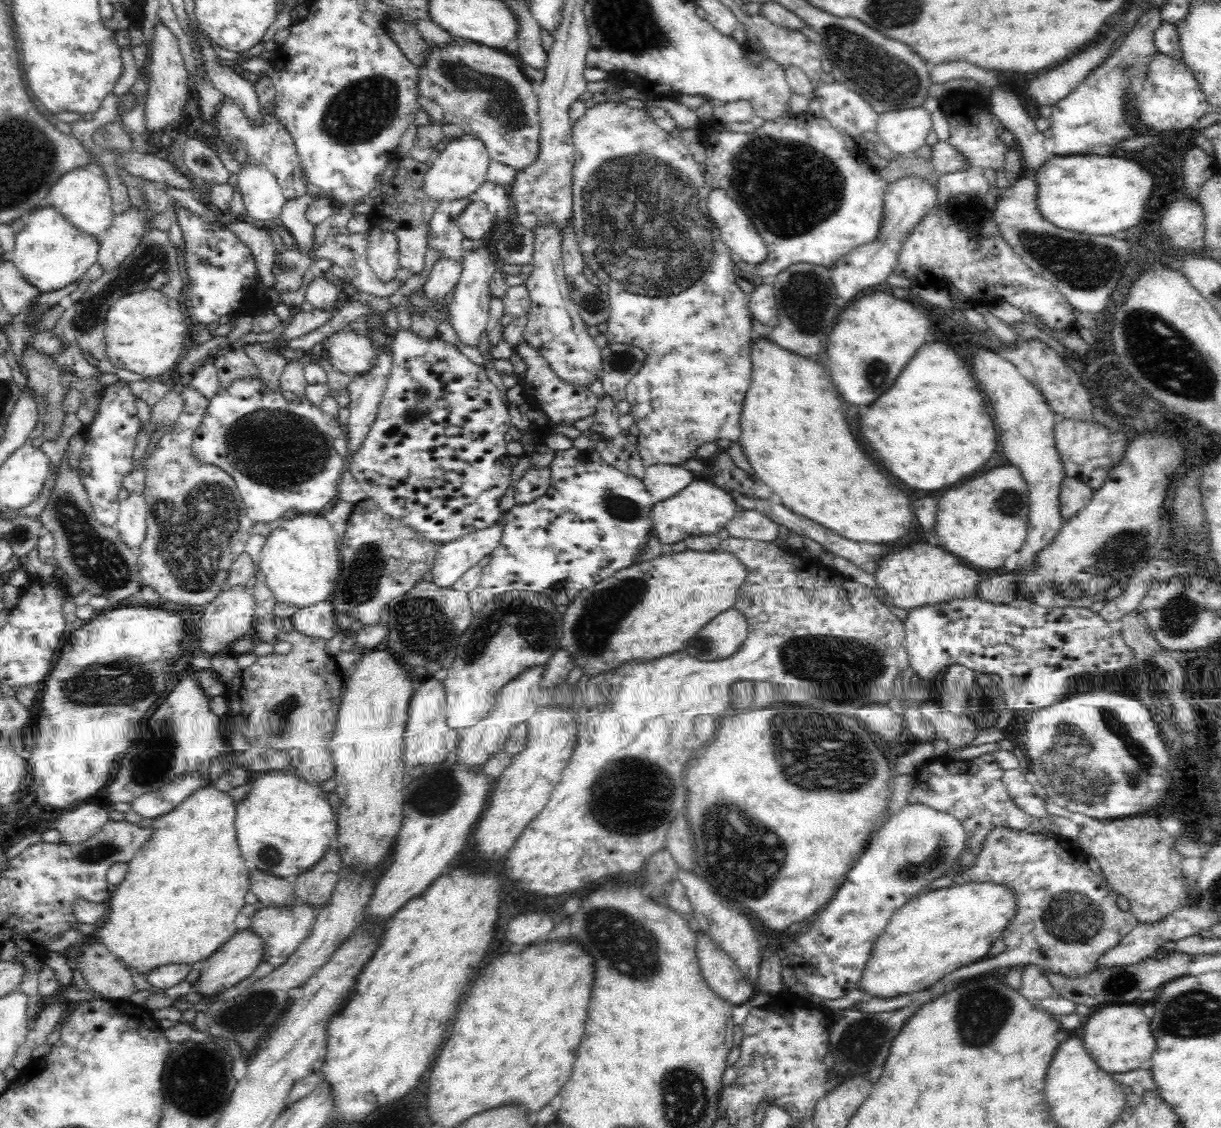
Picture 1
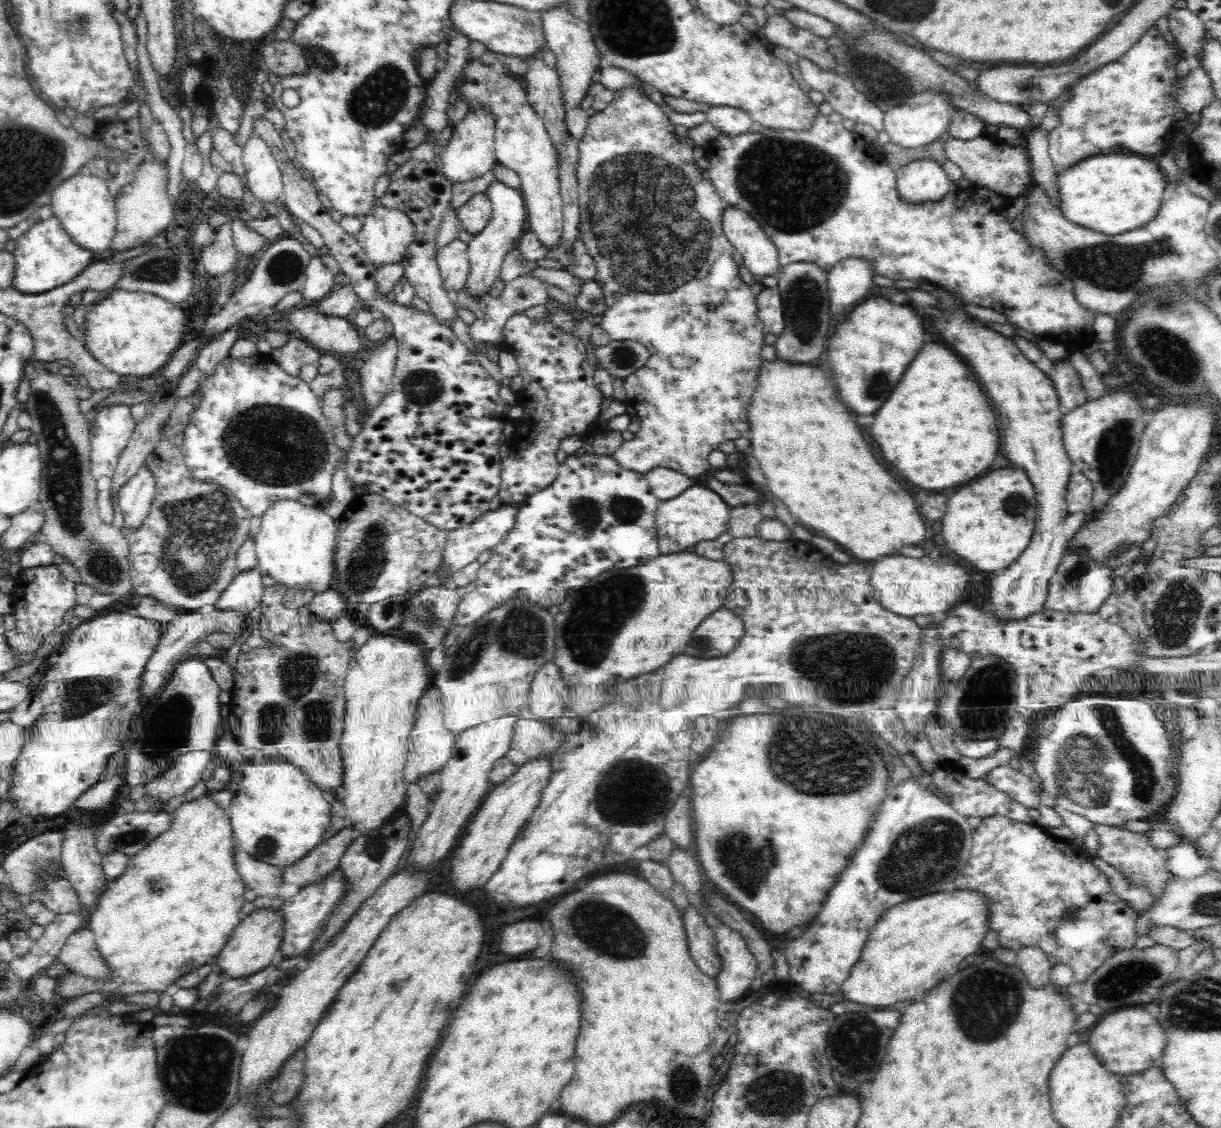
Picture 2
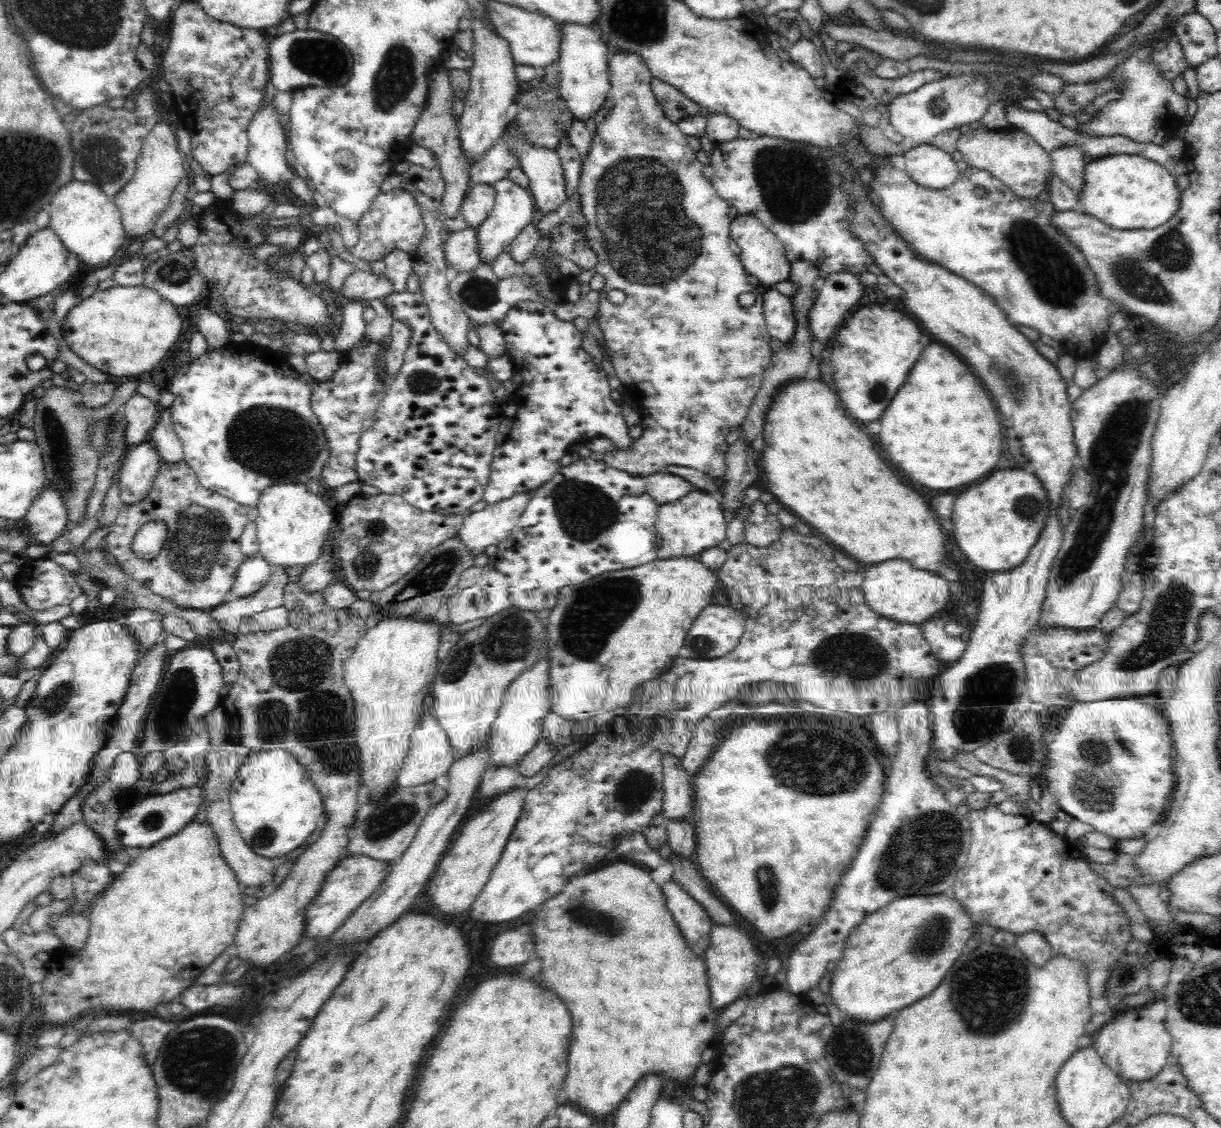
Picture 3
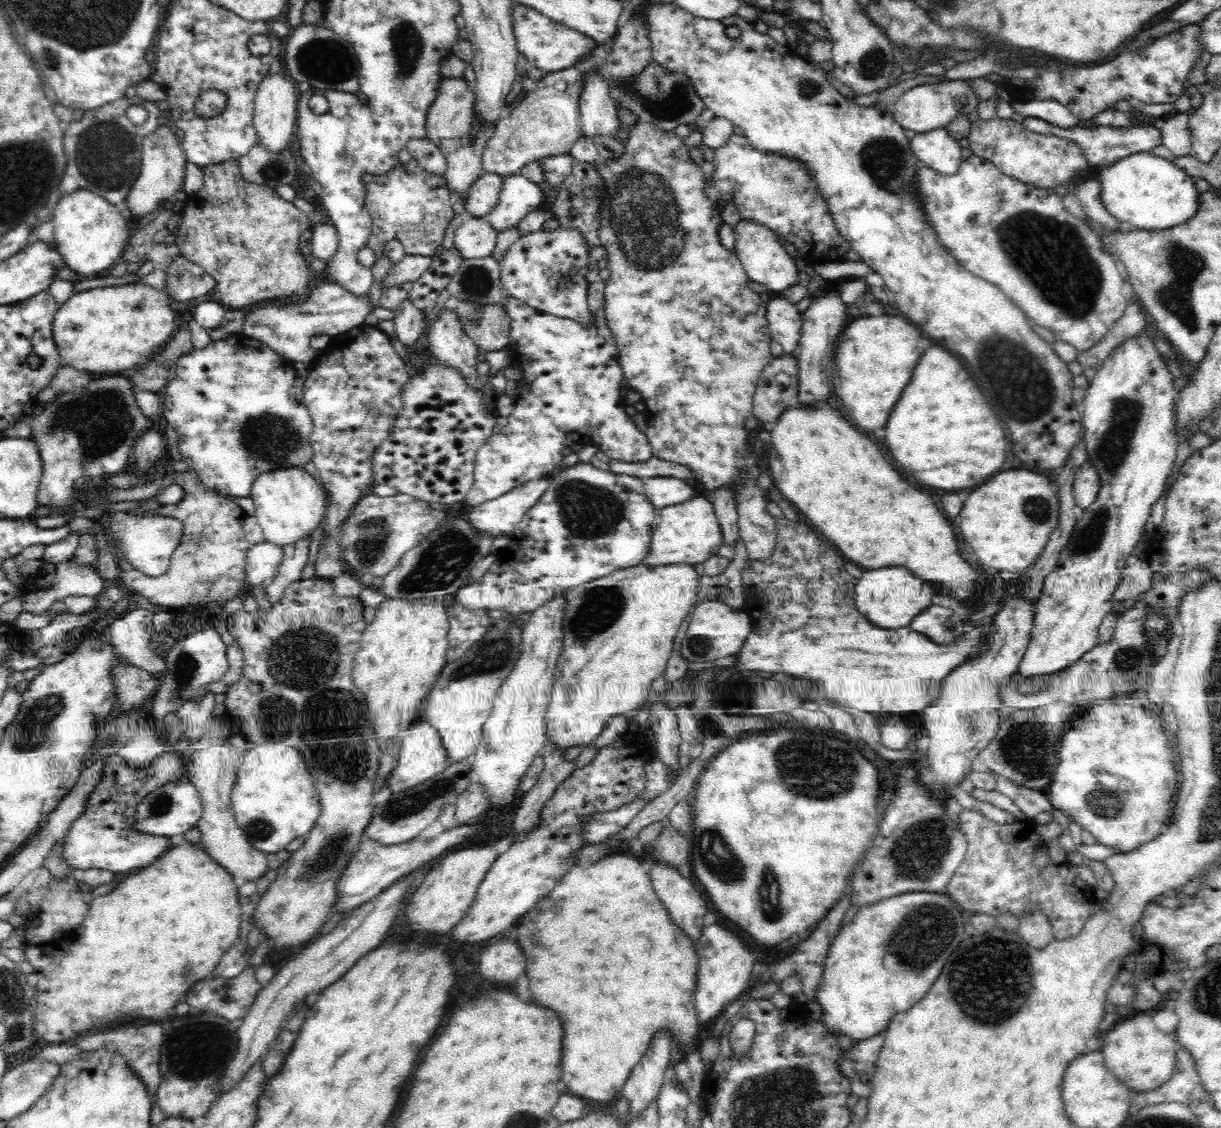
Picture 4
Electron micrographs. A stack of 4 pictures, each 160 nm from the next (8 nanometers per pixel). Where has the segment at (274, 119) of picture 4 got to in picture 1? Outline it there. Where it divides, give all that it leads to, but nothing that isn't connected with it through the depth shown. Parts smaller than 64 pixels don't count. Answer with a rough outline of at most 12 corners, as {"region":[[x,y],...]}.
{"region":[[242,164],[233,180],[252,224],[276,222],[287,201],[261,164]]}

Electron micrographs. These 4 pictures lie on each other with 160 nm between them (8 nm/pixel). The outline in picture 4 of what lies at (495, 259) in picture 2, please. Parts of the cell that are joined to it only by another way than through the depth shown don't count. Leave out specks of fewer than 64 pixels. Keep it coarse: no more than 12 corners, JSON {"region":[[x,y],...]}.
{"region":[[521,174],[503,177],[486,217],[496,233],[515,228],[544,198]]}

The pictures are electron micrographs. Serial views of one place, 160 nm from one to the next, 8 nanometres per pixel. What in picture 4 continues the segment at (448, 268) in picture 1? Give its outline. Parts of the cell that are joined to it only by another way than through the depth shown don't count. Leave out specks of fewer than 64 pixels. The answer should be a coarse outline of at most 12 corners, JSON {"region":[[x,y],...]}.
{"region":[[466,216],[454,234],[464,260],[490,257],[497,234],[486,218]]}

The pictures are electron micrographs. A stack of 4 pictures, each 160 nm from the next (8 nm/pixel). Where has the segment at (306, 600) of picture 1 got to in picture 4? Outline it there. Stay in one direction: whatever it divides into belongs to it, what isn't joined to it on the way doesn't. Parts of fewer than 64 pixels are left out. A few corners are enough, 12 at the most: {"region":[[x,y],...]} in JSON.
{"region":[[304,468],[252,482],[255,517],[280,548],[322,522],[327,491]]}

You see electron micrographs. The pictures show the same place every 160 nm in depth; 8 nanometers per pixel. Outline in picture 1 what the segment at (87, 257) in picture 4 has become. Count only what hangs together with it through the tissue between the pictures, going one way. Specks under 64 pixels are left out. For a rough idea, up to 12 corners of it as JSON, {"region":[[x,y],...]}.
{"region":[[75,168],[52,185],[52,206],[97,239],[115,218],[108,181]]}

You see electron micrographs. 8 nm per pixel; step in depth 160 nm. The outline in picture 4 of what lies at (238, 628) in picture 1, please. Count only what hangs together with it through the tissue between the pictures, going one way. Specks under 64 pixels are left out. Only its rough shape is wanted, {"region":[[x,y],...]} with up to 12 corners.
{"region":[[264,540],[245,562],[247,589],[271,580],[283,549]]}

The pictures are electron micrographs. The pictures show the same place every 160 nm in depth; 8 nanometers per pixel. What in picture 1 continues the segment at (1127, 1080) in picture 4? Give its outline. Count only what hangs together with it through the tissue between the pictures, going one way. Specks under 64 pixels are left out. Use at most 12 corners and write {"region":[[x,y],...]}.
{"region":[[1136,1006],[1088,1014],[1082,1042],[1107,1073],[1148,1069],[1156,1042]]}

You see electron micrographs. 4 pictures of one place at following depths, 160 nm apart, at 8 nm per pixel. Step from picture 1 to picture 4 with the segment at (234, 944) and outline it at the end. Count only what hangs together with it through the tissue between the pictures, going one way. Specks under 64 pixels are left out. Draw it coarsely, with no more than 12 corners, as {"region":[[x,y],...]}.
{"region":[[332,580],[226,627],[225,713],[296,748],[320,814],[254,908],[311,942],[364,840],[379,742],[352,680],[367,623]]}

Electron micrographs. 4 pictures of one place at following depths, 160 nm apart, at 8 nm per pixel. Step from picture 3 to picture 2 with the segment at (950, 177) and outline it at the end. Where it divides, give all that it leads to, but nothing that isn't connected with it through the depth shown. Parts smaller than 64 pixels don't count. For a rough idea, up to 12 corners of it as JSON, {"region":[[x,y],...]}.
{"region":[[933,160],[895,170],[904,202],[938,202],[955,184]]}

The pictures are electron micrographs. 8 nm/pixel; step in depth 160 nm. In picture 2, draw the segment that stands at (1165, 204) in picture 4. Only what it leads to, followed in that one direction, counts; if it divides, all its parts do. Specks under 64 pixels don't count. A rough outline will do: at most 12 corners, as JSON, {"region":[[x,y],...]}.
{"region":[[1094,155],[1057,171],[1066,220],[1108,236],[1168,196],[1158,165]]}

